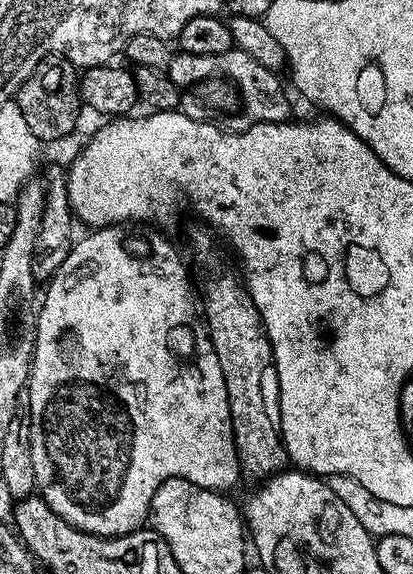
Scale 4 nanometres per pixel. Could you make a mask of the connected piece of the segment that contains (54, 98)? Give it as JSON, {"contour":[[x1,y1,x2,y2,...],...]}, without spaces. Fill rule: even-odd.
{"contour":[[46,56,35,66,35,70,23,82,23,86,17,91,16,102,19,110,23,110,23,119,27,121,27,127,31,134,35,134,38,142,45,140,61,140,73,132,77,124,77,111,82,111,81,89,79,87,79,69,73,65,73,61,66,60,64,56]]}

